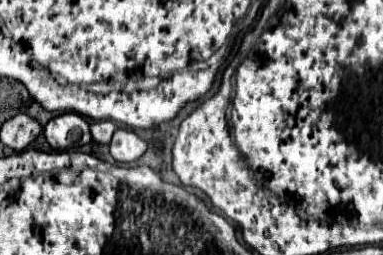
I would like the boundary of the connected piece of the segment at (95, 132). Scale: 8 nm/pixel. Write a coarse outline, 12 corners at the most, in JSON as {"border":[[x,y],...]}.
{"border":[[94,122],[92,138],[108,144],[116,126],[114,122]]}

